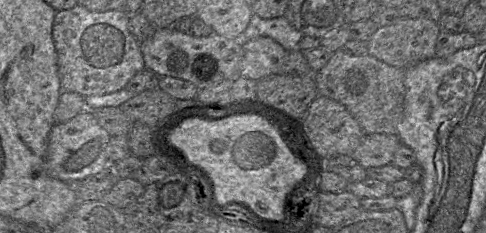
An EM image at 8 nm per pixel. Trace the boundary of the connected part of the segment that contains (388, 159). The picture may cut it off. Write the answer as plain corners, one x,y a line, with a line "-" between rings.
367,134
351,156
365,169
381,167
393,164
394,154
401,144
397,134

